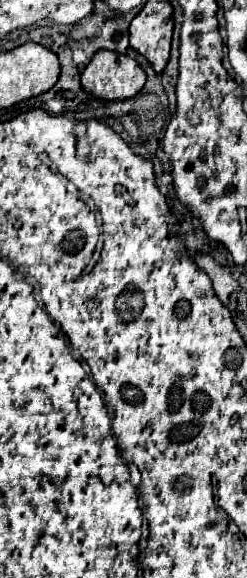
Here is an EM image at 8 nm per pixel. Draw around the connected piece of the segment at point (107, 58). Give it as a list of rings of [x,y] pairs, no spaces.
[[[99,50],[81,74],[83,88],[103,100],[133,98],[145,80],[145,70],[133,58],[113,50]]]

